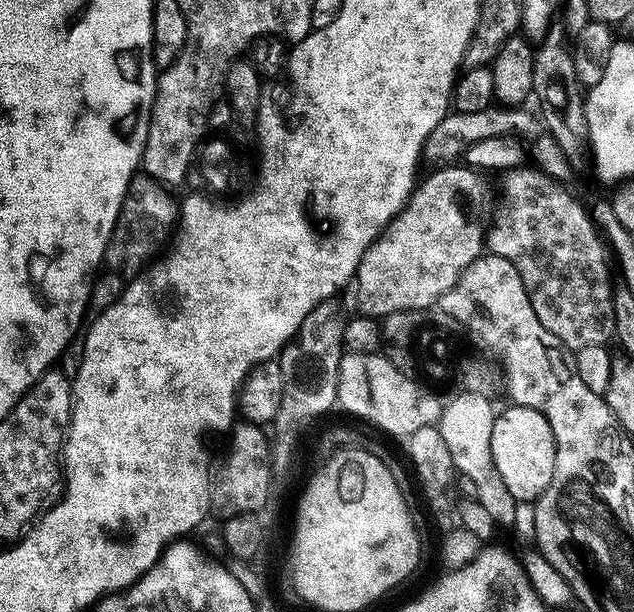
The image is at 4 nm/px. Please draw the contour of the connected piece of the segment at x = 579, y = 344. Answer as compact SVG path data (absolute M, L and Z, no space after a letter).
M523 165L520 167L514 167L510 170L507 170L505 174L503 174L501 177L502 179L502 196L498 199L498 208L494 211L494 224L491 225L491 227L488 227L488 230L485 232L484 235L484 243L485 246L488 248L489 254L492 255L499 255L500 257L504 257L508 261L512 261L512 265L516 265L516 269L520 273L520 277L524 281L524 285L526 286L526 292L528 293L528 297L532 301L532 309L536 309L536 317L540 317L540 325L544 325L544 329L548 329L548 333L552 333L552 337L556 337L563 343L564 346L569 347L571 351L576 352L580 349L584 349L584 345L606 345L611 342L615 338L614 333L614 315L613 315L613 295L614 295L614 288L612 286L612 276L610 277L610 265L612 269L612 263L610 260L610 263L608 260L606 260L606 255L604 252L602 252L602 243L604 244L603 236L600 234L599 228L596 226L593 219L590 218L590 212L587 210L587 208L584 206L582 207L582 203L580 200L577 199L576 196L573 195L572 192L569 191L568 188L566 188L567 184L563 182L563 180L560 179L554 179L551 175L545 175L543 171L538 170L537 167L533 165Z

